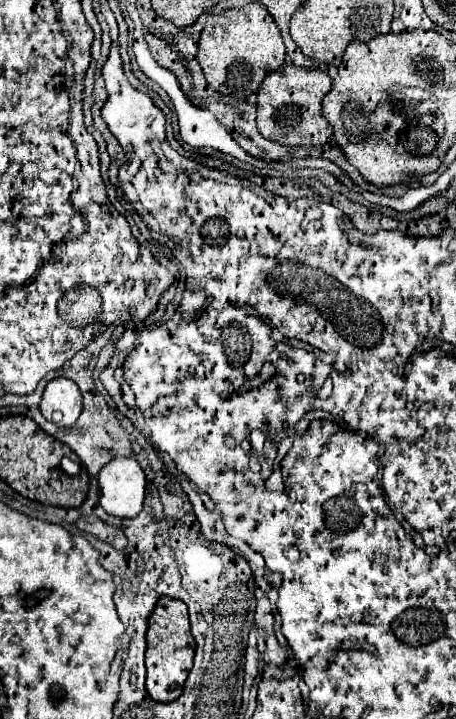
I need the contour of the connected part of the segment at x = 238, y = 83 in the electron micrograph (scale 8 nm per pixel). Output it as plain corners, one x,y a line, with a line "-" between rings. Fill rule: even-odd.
246,4
244,8
230,8
222,14
210,14
198,42
198,62
206,74
212,90
246,100
252,96
270,70
284,64
286,48
278,24
262,4

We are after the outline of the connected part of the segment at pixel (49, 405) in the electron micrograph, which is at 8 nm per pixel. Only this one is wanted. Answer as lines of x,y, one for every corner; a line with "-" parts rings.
54,378
52,382
48,382
42,394
40,410
46,420
52,420
52,412
60,410
64,414
60,426
74,426
74,422
82,412
82,394
72,380

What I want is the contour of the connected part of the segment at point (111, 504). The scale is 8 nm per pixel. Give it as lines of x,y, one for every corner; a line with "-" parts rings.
114,458
100,474
100,506
118,518
136,518
144,508
146,478
134,458

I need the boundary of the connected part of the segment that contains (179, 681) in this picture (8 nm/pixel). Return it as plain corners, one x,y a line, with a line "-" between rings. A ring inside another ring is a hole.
160,598
150,620
148,620
148,634
146,634
146,690
158,702
172,702
176,700
188,678
192,668
196,642
190,634
190,620
188,608
184,602
176,598

